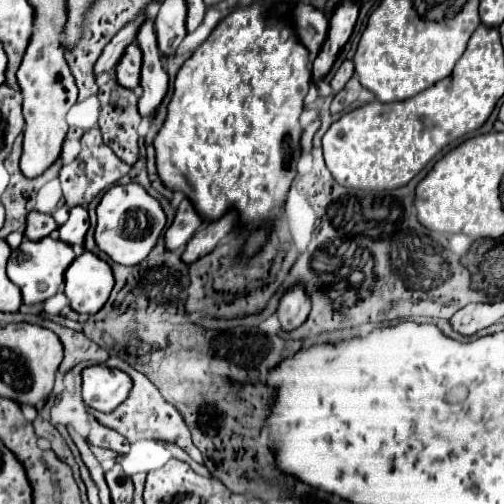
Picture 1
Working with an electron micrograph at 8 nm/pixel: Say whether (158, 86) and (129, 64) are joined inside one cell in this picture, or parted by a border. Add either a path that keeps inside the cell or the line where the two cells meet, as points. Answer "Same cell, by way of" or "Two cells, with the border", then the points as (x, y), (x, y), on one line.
Two cells, with the border (136, 43), (140, 46), (143, 55), (143, 69), (141, 72), (140, 86)

